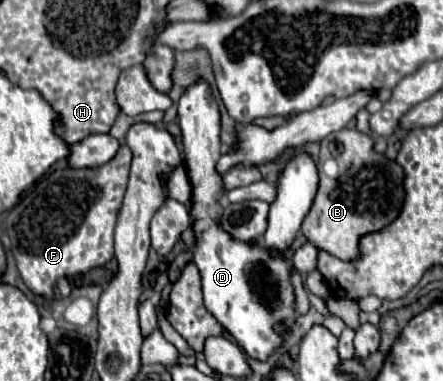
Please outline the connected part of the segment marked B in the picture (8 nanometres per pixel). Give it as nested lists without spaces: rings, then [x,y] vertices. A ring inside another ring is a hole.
[[[338,130],[322,140],[320,144],[320,188],[314,198],[314,206],[302,224],[302,234],[316,248],[328,254],[352,262],[360,258],[360,240],[366,234],[384,230],[402,212],[406,190],[404,190],[404,168],[396,160],[388,160],[386,154],[374,150],[374,138],[358,130]],[[334,160],[338,164],[338,178],[330,178],[322,164]]]

